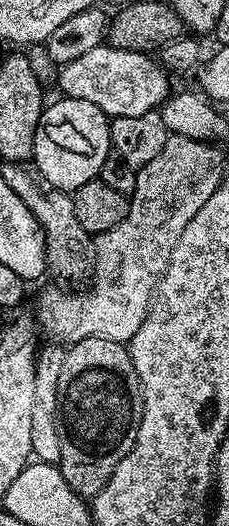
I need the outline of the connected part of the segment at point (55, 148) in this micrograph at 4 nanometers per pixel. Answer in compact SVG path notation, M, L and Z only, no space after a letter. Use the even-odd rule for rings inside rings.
M65 96L48 105L42 111L39 118L39 126L35 130L35 150L33 151L32 163L36 171L41 172L43 178L51 182L51 185L59 187L65 193L72 194L77 191L79 186L87 182L98 179L101 174L101 167L111 151L109 142L109 121L99 106L91 106L91 102L83 102L79 98Z

